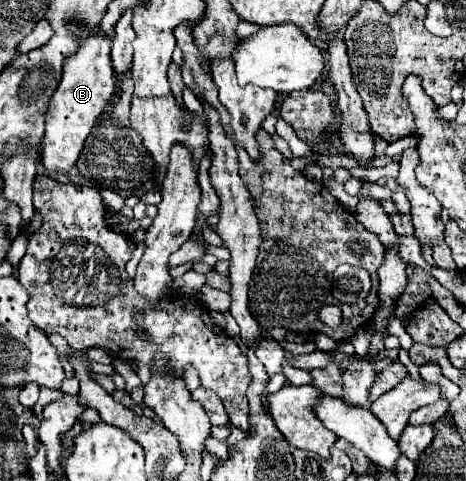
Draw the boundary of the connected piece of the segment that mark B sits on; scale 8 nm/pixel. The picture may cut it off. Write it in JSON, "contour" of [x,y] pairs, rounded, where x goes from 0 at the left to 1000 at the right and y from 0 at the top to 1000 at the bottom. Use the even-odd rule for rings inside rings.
{"contour":[[[200,73],[174,89],[161,114],[139,123],[135,164],[122,189],[114,193],[105,231],[97,239],[101,260],[92,281],[97,301],[88,310],[88,339],[101,356],[139,360],[157,351],[191,272],[200,268],[221,222],[238,210],[247,189],[247,168],[242,168],[242,139],[234,110],[238,110],[238,81]]]}

